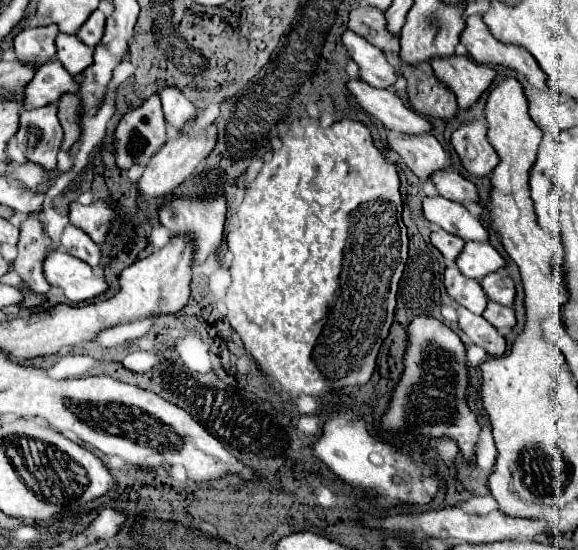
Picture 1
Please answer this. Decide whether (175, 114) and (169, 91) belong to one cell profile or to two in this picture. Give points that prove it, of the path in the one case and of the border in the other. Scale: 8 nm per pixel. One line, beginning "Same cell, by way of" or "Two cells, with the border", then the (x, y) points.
Same cell, by way of (171, 103)

